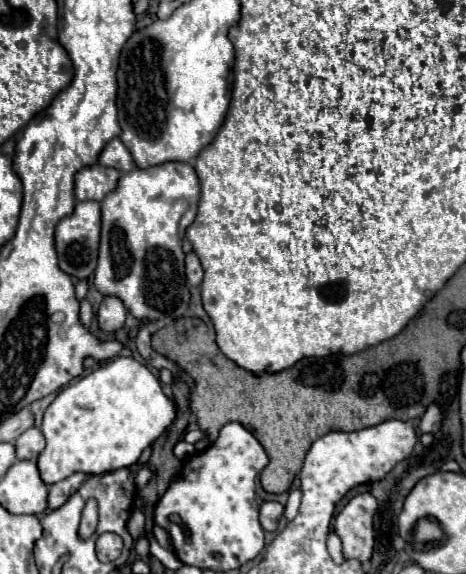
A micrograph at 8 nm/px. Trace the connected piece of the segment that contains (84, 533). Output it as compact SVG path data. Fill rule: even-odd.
M89 499L83 509L78 534L80 538L87 539L95 533L98 524L98 509L95 499Z

